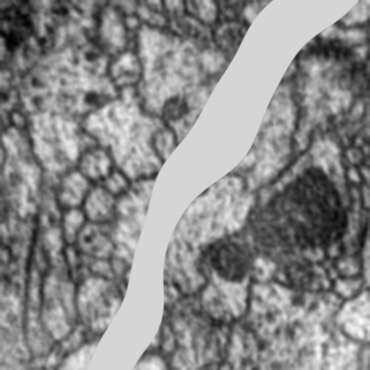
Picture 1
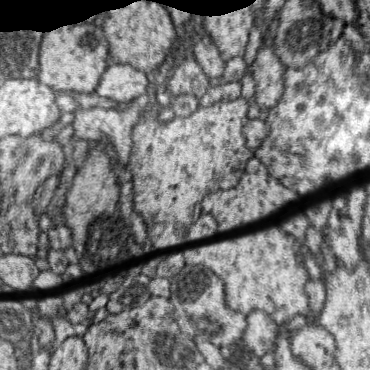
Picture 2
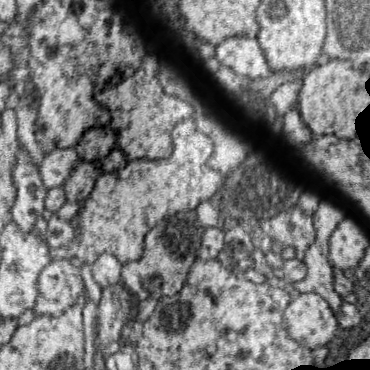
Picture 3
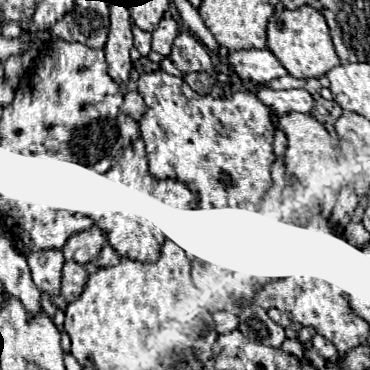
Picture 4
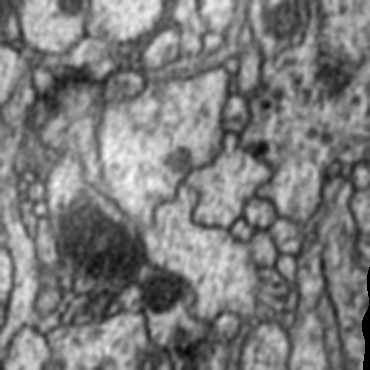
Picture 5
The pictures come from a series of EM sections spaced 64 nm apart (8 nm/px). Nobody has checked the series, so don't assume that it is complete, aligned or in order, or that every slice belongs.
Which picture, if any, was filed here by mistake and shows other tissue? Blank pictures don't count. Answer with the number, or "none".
none

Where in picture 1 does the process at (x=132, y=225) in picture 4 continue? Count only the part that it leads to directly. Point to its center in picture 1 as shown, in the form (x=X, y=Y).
(x=123, y=128)

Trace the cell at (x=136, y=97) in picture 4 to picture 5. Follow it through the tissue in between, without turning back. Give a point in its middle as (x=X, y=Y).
(x=235, y=114)

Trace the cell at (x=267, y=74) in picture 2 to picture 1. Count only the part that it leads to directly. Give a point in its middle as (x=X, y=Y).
(x=112, y=36)

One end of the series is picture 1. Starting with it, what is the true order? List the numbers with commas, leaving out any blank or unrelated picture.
1, 5, 3, 2, 4

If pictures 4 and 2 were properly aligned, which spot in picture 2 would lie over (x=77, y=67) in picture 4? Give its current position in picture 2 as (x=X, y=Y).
(x=317, y=77)

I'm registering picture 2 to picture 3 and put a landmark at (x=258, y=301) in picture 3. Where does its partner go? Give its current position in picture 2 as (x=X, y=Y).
(x=107, y=335)

